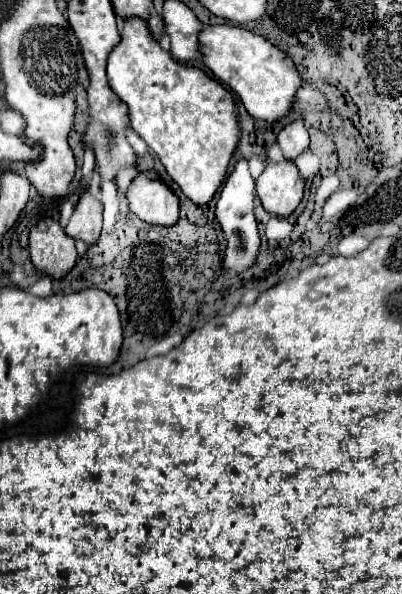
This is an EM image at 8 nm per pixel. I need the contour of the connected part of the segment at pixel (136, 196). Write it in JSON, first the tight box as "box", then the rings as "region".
{"box":[127,170,179,226],"region":[[[155,170],[137,172],[127,188],[127,200],[129,210],[147,224],[171,226],[179,218],[179,198],[157,178]]]}

